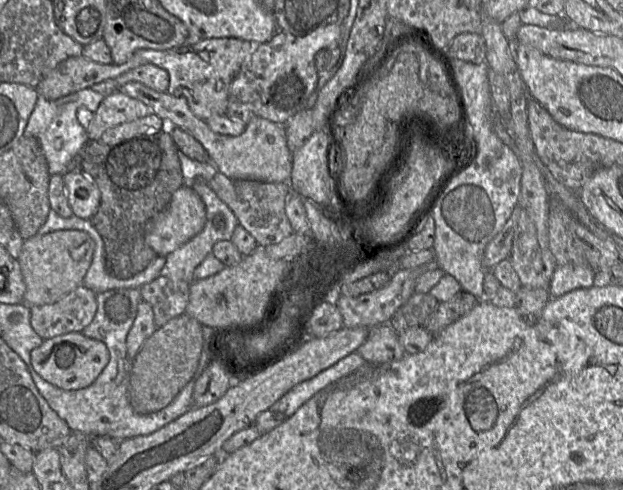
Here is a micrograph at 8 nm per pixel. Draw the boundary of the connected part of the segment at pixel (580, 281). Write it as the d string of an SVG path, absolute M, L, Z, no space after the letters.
M589 265L557 266L549 284L549 295L558 298L575 289L590 288L593 286L595 273Z

